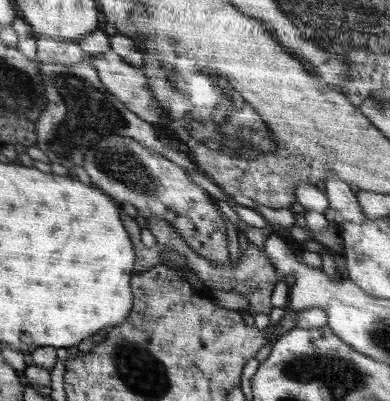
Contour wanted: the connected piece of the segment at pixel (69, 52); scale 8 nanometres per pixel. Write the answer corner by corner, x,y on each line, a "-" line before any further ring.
35,35
36,53
38,62
47,64
70,65
81,62
87,58
84,50
73,41
58,41
57,39
45,36

